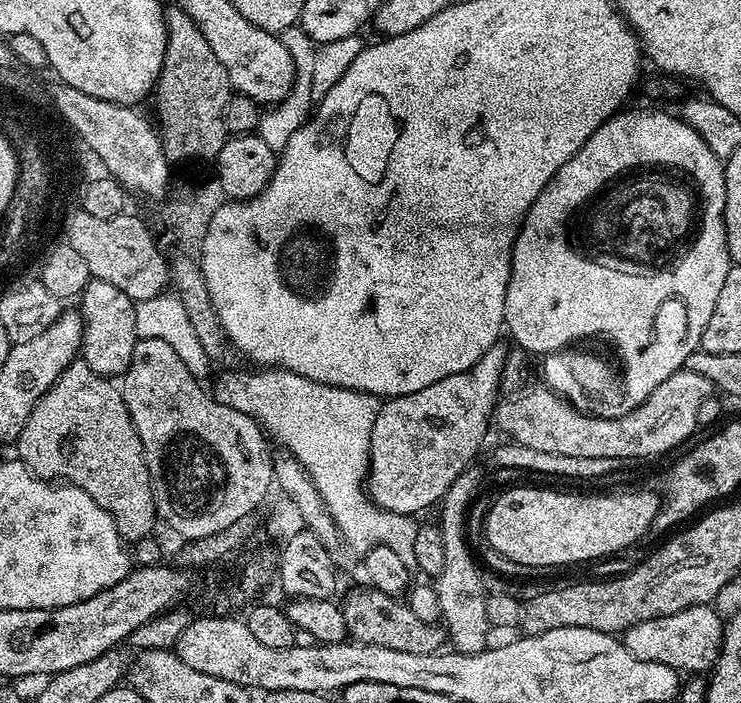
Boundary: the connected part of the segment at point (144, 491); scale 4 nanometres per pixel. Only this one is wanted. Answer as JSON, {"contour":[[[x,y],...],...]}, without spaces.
{"contour":[[[82,358],[72,361],[72,364],[62,370],[60,377],[54,382],[50,390],[34,406],[32,413],[26,418],[22,426],[22,434],[14,441],[17,448],[20,463],[27,466],[34,475],[41,480],[60,481],[73,484],[77,488],[84,484],[88,488],[86,494],[102,506],[102,510],[108,511],[112,504],[116,504],[116,512],[120,512],[120,520],[128,520],[132,524],[132,532],[138,532],[141,536],[149,535],[152,519],[158,516],[158,503],[152,497],[153,473],[146,466],[144,447],[138,438],[138,430],[128,413],[128,407],[124,401],[124,393],[116,388],[111,379],[100,376]]]}

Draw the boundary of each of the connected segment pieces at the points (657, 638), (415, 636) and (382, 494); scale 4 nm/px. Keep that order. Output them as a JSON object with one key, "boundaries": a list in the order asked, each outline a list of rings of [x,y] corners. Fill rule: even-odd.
{"boundaries":[[[[695,604],[669,616],[638,622],[622,634],[626,650],[642,662],[662,662],[662,666],[670,666],[684,674],[707,673],[720,657],[720,647],[724,641],[725,621],[722,616],[720,620],[714,609],[707,604]]],[[[361,586],[361,588],[354,589],[345,600],[342,600],[342,607],[348,636],[357,644],[390,646],[390,650],[402,650],[406,654],[432,654],[441,651],[445,647],[445,633],[437,625],[422,622],[422,618],[417,618],[414,610],[410,610],[407,603],[382,594],[377,588]]],[[[498,342],[470,370],[450,374],[426,390],[381,403],[370,434],[372,451],[366,473],[366,491],[376,507],[415,517],[423,508],[439,505],[454,478],[469,471],[468,463],[483,446],[488,424],[490,428],[493,423],[500,375],[508,354],[509,349]]]]}

